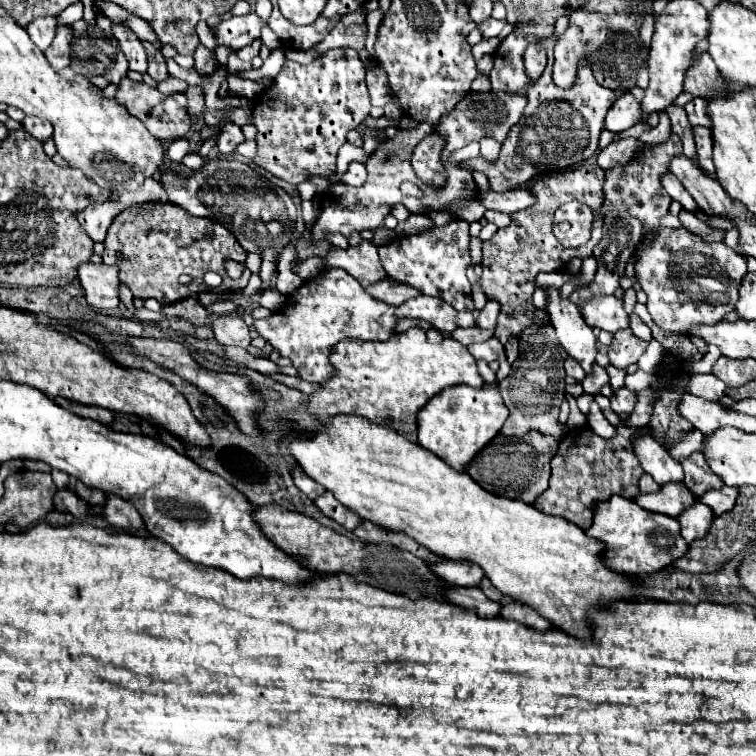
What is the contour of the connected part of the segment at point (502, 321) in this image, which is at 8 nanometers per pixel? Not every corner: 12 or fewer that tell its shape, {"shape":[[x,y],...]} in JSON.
{"shape":[[501,313],[495,335],[505,345],[507,337],[521,333],[529,321],[549,321],[547,313]]}

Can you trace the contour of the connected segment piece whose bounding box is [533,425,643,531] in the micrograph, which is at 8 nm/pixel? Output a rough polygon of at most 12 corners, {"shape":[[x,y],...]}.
{"shape":[[569,429],[533,507],[583,531],[593,505],[639,493],[639,429]]}

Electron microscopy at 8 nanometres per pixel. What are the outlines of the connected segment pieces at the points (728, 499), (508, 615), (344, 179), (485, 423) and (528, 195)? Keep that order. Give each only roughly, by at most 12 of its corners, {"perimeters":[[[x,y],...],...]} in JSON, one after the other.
{"perimeters":[[[723,487],[699,501],[721,515],[735,505],[737,489]],[[513,599],[501,617],[531,629],[547,631],[551,623],[531,605]],[[349,163],[343,185],[361,187],[367,179],[363,163]],[[497,383],[453,385],[417,415],[419,443],[463,471],[509,411]],[[529,189],[489,191],[481,199],[487,209],[515,213],[535,203]]]}

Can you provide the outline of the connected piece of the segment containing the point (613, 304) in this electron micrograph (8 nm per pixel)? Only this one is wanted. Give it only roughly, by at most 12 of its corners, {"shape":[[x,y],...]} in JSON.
{"shape":[[591,297],[581,315],[591,327],[615,333],[629,327],[623,301]]}

